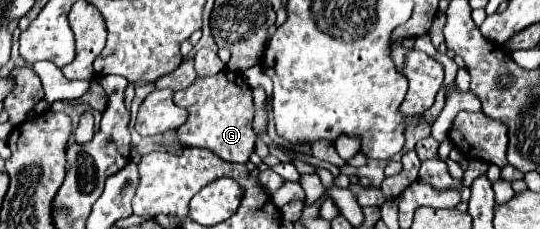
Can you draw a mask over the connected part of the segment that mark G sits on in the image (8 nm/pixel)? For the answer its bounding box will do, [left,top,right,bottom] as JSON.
[174,69,256,163]

